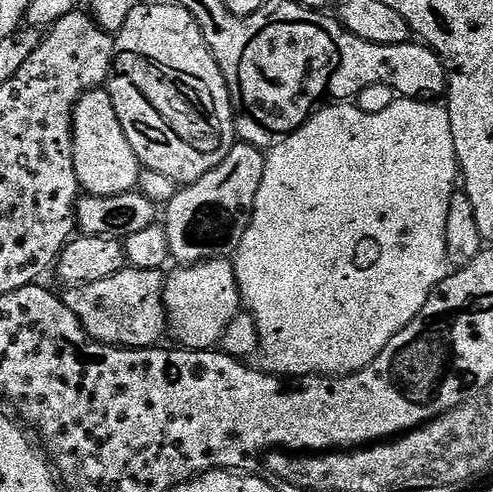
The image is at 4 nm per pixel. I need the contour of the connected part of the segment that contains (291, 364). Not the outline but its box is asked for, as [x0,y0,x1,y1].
[232,98,460,378]

